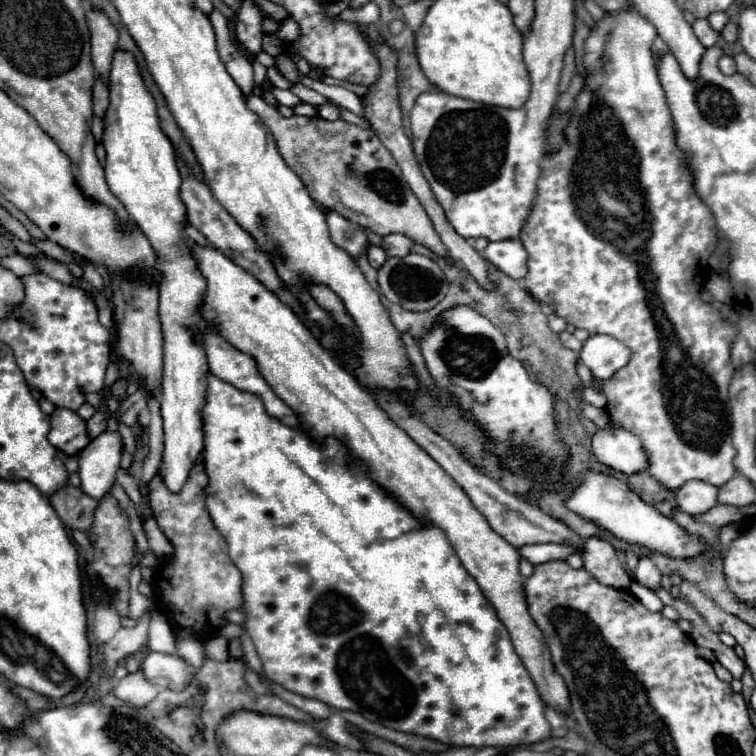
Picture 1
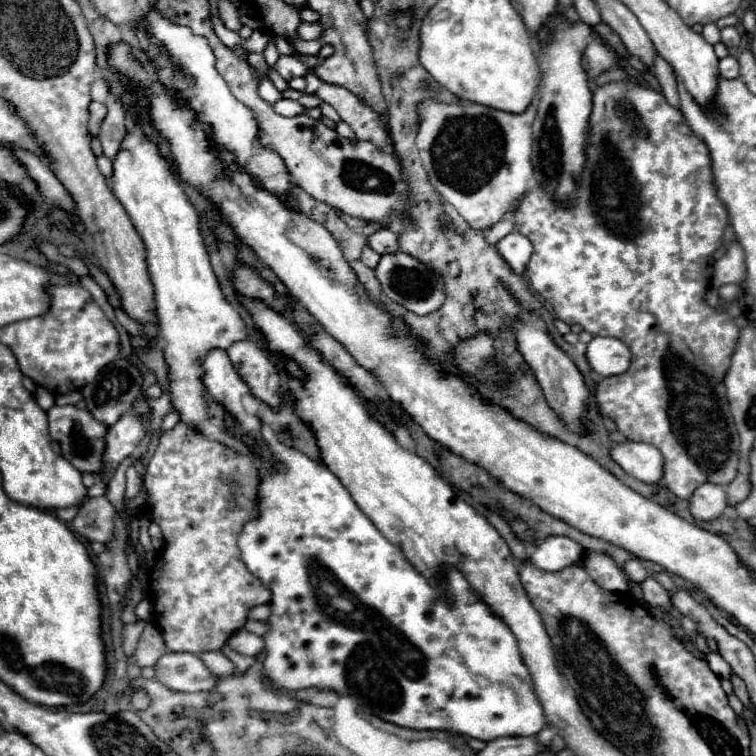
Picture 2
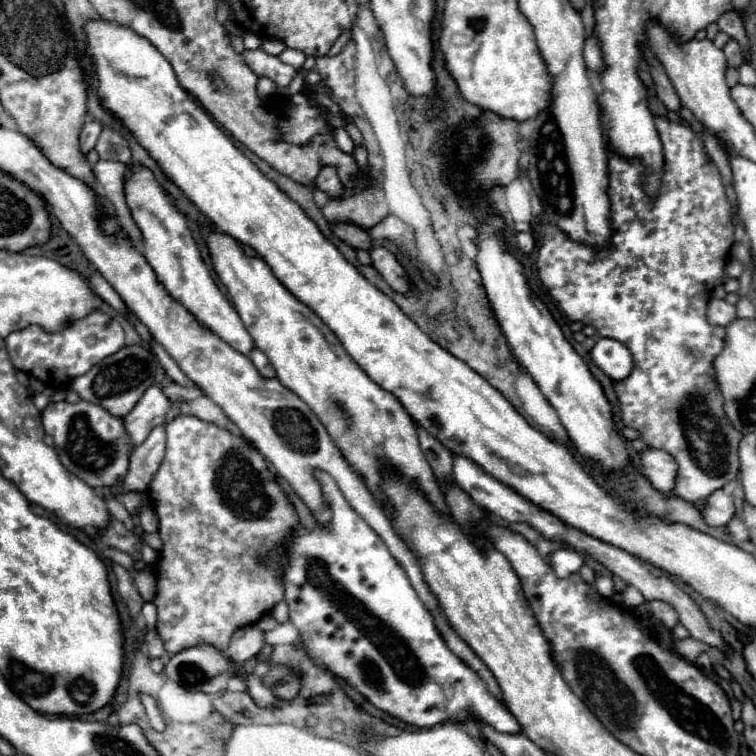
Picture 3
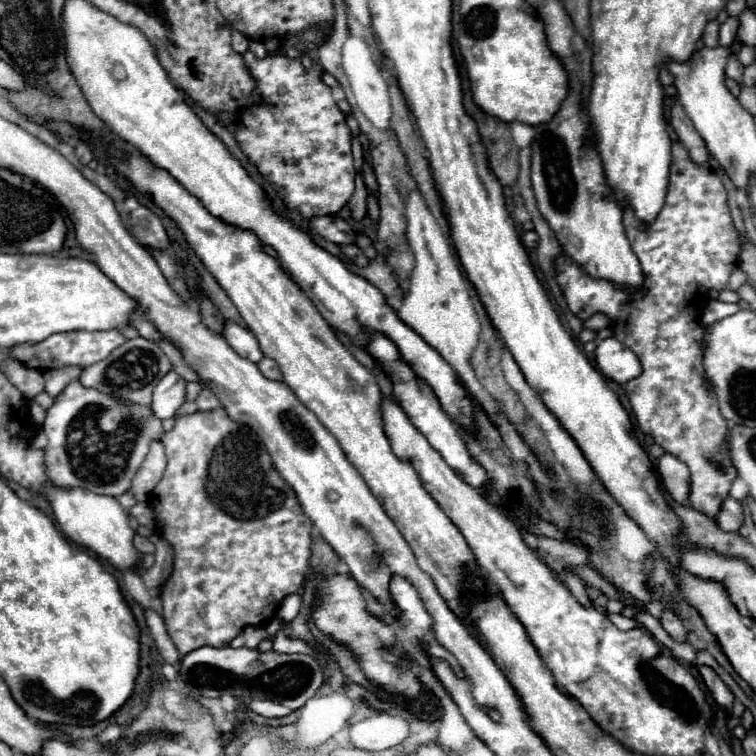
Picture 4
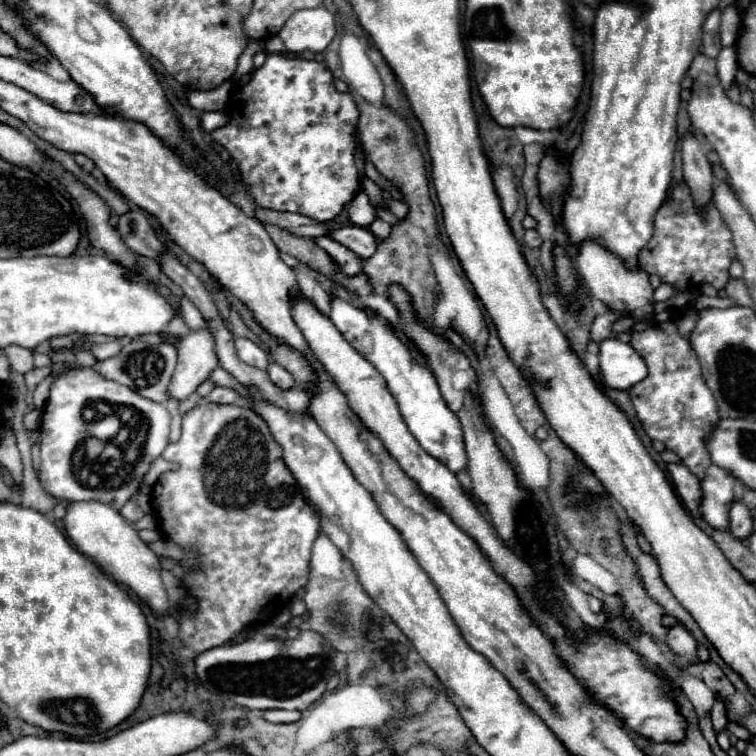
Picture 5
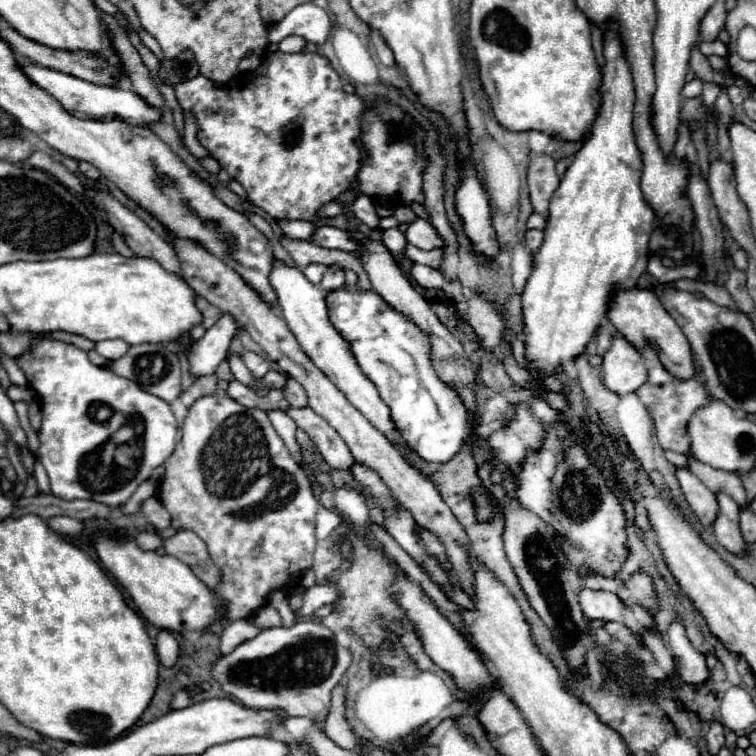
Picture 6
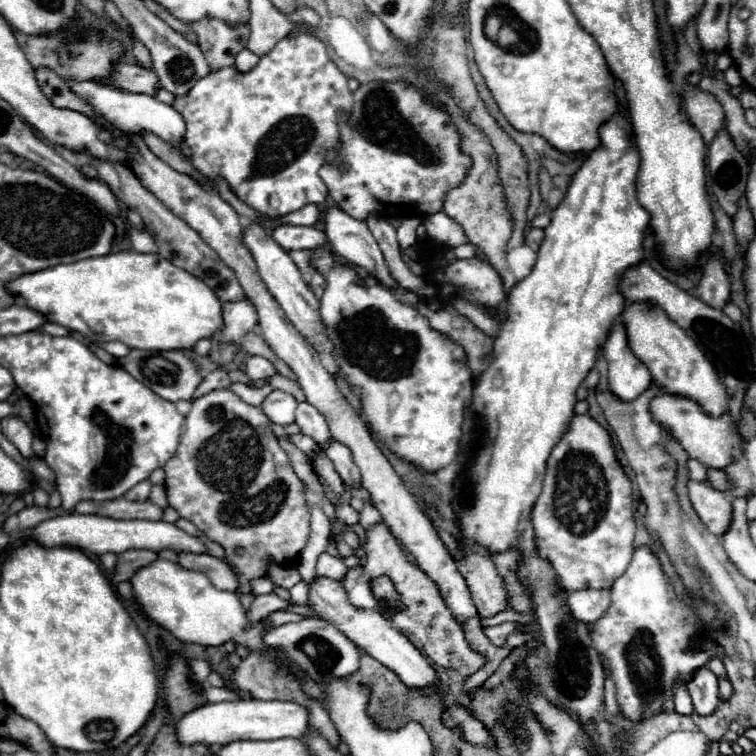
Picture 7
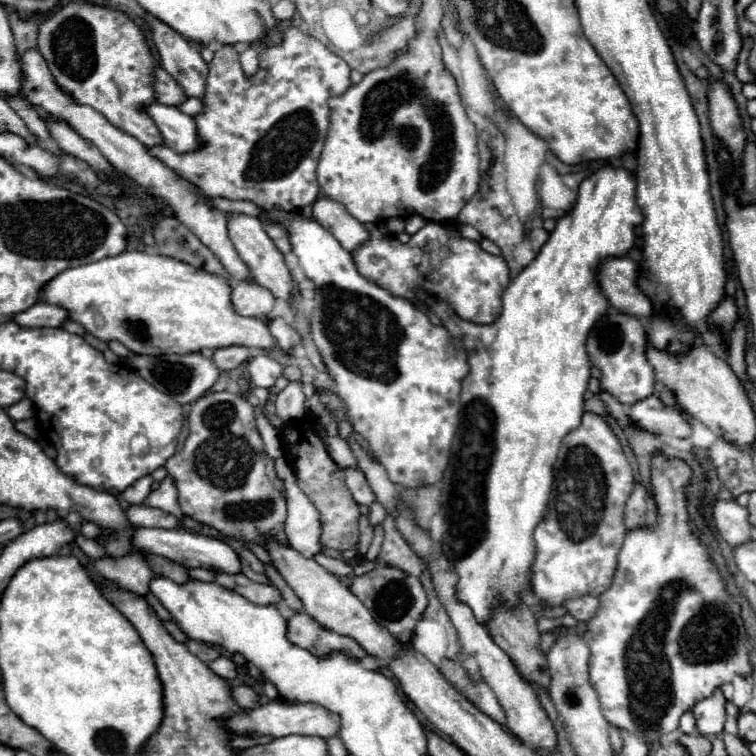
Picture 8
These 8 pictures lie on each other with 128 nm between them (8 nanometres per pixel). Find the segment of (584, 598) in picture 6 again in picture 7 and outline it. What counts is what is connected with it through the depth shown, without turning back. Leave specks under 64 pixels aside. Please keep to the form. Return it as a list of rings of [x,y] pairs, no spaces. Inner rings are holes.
[[[598,590],[574,592],[570,596],[570,612],[572,612],[572,616],[576,620],[582,620],[582,622],[596,622],[598,616],[594,616],[594,614],[600,612],[600,608],[596,608],[598,602],[608,602],[608,598],[598,598],[596,600],[598,594],[608,594],[608,590],[602,590],[602,592],[598,592]]]

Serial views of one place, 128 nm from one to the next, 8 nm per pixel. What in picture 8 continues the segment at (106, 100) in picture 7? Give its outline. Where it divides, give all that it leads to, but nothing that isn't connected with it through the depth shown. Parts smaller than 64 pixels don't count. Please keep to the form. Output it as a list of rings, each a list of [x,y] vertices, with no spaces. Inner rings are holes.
[[[154,102],[148,106],[148,112],[160,130],[164,144],[174,152],[194,152],[204,146],[194,118],[180,112],[180,108]]]

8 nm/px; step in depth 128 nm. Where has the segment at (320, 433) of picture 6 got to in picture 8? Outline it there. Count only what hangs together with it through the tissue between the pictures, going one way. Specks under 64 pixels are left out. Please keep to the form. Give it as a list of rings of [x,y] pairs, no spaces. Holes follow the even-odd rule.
[[[346,468],[344,472],[346,472],[346,486],[350,488],[354,500],[356,500],[358,504],[370,506],[370,504],[376,500],[376,496],[374,496],[372,488],[368,486],[364,474],[358,472],[358,470],[354,470],[354,468]]]

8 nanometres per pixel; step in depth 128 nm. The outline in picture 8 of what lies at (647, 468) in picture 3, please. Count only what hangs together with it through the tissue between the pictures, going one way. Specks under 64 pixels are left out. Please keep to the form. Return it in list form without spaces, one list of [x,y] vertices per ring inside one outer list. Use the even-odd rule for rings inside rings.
[[[718,500],[714,504],[714,520],[722,540],[726,540],[732,548],[748,544],[752,540],[752,524],[748,522],[748,510],[736,504],[734,500]]]

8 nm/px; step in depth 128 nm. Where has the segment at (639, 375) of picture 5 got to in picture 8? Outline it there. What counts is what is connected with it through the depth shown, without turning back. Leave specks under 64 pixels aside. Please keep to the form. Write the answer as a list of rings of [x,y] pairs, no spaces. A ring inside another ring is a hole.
[[[610,308],[592,328],[588,340],[586,340],[586,352],[590,356],[590,362],[600,368],[600,388],[608,394],[612,394],[620,404],[636,404],[648,396],[654,394],[654,368],[646,360],[646,348],[648,338],[642,322],[636,316],[628,316],[624,312],[618,312]]]

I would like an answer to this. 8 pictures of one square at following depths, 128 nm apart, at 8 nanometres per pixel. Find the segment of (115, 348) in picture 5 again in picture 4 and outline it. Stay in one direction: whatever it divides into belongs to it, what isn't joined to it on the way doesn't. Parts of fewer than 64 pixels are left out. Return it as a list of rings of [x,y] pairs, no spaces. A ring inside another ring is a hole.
[[[78,330],[78,332],[64,332],[64,334],[52,334],[50,338],[38,342],[38,344],[24,344],[24,346],[14,346],[10,348],[10,356],[16,358],[18,362],[22,362],[28,368],[46,372],[52,368],[60,368],[60,366],[80,366],[86,368],[94,362],[100,362],[104,358],[110,356],[110,352],[114,348],[118,348],[120,344],[124,344],[126,338],[120,334],[120,330],[100,330],[100,332],[86,332],[86,330]]]

